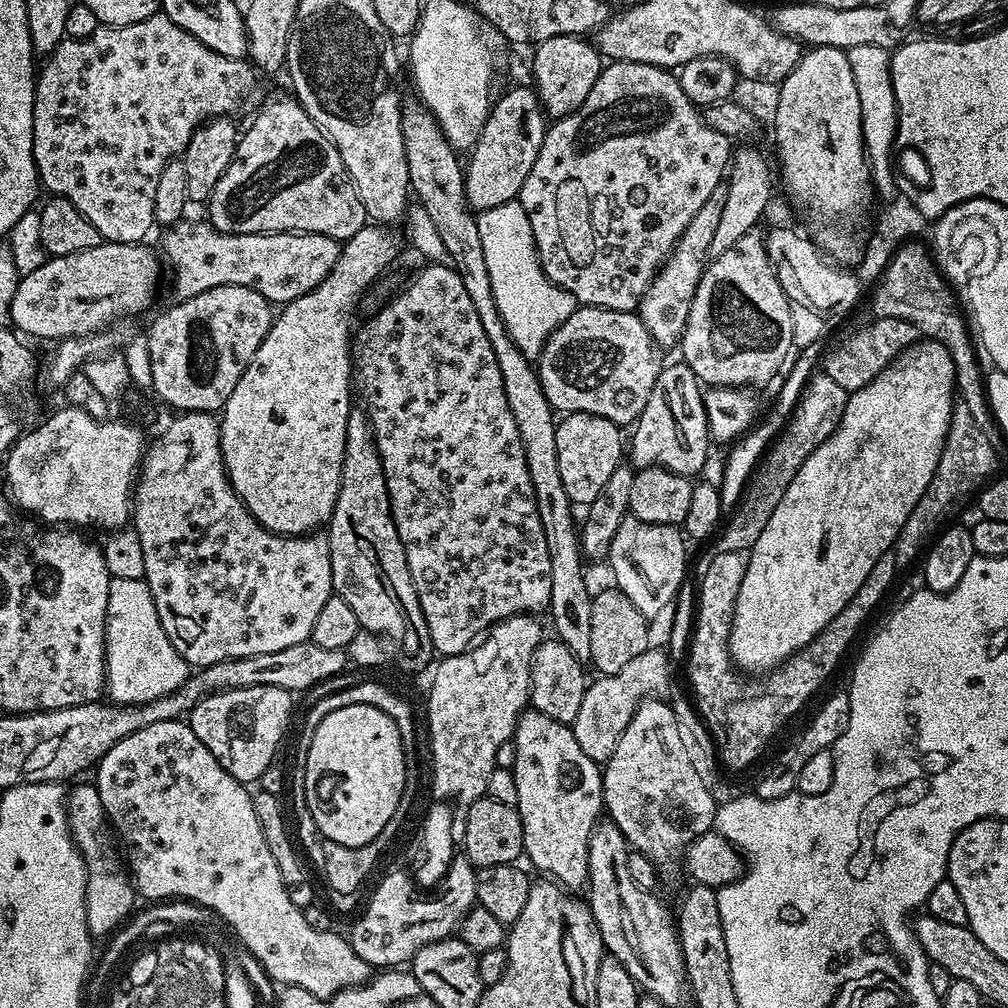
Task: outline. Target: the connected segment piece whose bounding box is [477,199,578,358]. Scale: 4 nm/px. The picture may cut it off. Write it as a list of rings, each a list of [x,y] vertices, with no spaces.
[[[515,199],[500,206],[483,209],[477,217],[480,238],[482,238],[482,254],[486,256],[486,270],[490,274],[490,286],[494,290],[494,302],[498,306],[498,314],[502,314],[502,322],[514,338],[514,342],[522,350],[522,354],[529,358],[539,357],[548,336],[570,314],[575,312],[578,305],[575,298],[566,290],[562,290],[540,269],[540,259],[536,253],[536,243],[533,231],[530,228],[529,218],[526,217],[525,208]]]

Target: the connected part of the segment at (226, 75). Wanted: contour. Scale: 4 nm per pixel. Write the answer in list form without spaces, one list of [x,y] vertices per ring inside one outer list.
[[[160,10],[142,22],[134,22],[121,28],[98,27],[94,30],[94,34],[90,34],[90,38],[81,40],[66,38],[52,51],[52,55],[43,61],[43,64],[36,76],[36,97],[32,111],[34,114],[32,149],[39,183],[43,187],[45,184],[51,195],[69,200],[98,229],[101,241],[110,244],[139,244],[145,239],[144,235],[154,228],[154,190],[158,186],[161,170],[168,165],[169,160],[177,154],[183,153],[194,130],[200,127],[204,121],[217,116],[236,114],[240,103],[251,94],[252,87],[256,84],[256,75],[258,75],[257,69],[247,59],[226,58],[222,54],[210,50],[210,46],[198,42],[198,38],[194,38],[194,34],[186,34],[186,30],[182,30],[182,26],[174,26],[174,22],[170,22],[170,18]]]

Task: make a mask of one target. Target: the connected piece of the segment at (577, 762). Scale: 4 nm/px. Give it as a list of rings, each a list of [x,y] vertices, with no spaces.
[[[535,710],[520,715],[514,739],[516,761],[511,770],[518,786],[515,805],[524,827],[524,856],[540,874],[564,888],[583,889],[588,882],[590,834],[605,811],[601,765],[582,754],[569,725]]]

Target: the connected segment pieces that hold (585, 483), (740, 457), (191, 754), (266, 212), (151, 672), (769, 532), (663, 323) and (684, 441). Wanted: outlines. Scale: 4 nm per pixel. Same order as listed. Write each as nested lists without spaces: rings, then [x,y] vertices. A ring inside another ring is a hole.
[[[585,412],[567,413],[557,423],[556,426],[556,445],[558,446],[558,474],[562,474],[562,486],[566,486],[566,494],[572,500],[573,505],[587,506],[602,494],[602,486],[614,474],[614,470],[622,463],[620,456],[620,432],[621,425],[610,422],[598,414],[586,414]]]
[[[822,342],[810,343],[806,347],[797,351],[797,358],[791,361],[787,369],[787,376],[773,402],[770,410],[755,423],[745,433],[733,443],[728,450],[728,458],[722,472],[722,482],[719,481],[720,497],[722,498],[722,506],[726,512],[731,511],[738,505],[744,488],[756,468],[758,468],[765,452],[770,448],[772,442],[777,439],[778,435],[784,429],[784,425],[791,414],[791,409],[797,404],[802,391],[809,381],[810,377],[815,373],[824,352]]]
[[[183,719],[171,720],[170,722],[154,722],[154,726],[146,726],[126,738],[122,738],[106,755],[95,765],[96,777],[94,783],[98,794],[102,798],[104,812],[108,816],[108,823],[114,829],[119,843],[122,845],[123,855],[126,857],[126,867],[132,877],[132,883],[139,895],[148,899],[148,902],[163,901],[169,893],[182,893],[195,896],[203,900],[205,904],[214,904],[223,913],[223,920],[229,929],[236,931],[236,936],[245,944],[247,951],[256,959],[261,967],[268,973],[273,981],[280,986],[291,986],[310,990],[310,994],[331,998],[347,988],[353,988],[359,984],[365,984],[374,975],[372,965],[362,962],[358,954],[354,954],[351,943],[339,936],[336,930],[314,930],[310,922],[306,922],[303,911],[290,902],[290,894],[282,882],[282,874],[274,862],[274,854],[270,854],[270,846],[266,846],[266,838],[262,834],[262,826],[258,826],[258,814],[254,814],[252,805],[253,793],[245,785],[238,783],[229,772],[202,746],[202,742],[194,734],[191,723]]]
[[[276,96],[266,101],[264,109],[253,118],[252,125],[243,129],[226,174],[218,178],[218,186],[214,186],[212,195],[206,201],[207,223],[213,224],[220,232],[230,234],[317,232],[346,241],[364,228],[364,207],[336,147],[310,118],[310,114],[306,114],[300,101],[288,96]]]
[[[111,577],[108,581],[106,692],[117,704],[144,704],[178,690],[188,681],[190,666],[166,638],[150,586],[144,579]]]
[[[924,338],[905,348],[869,384],[849,395],[840,424],[802,462],[801,468],[793,475],[793,480],[784,484],[785,494],[783,494],[782,500],[774,506],[774,512],[770,514],[770,520],[765,529],[762,530],[762,534],[759,535],[758,540],[754,542],[749,551],[749,568],[742,579],[741,589],[738,590],[736,612],[733,614],[732,629],[729,634],[729,653],[732,655],[732,663],[741,673],[767,674],[772,669],[780,667],[785,660],[795,657],[797,650],[806,647],[817,634],[826,630],[826,626],[830,626],[830,622],[834,618],[838,618],[838,614],[842,614],[846,602],[850,602],[850,598],[854,598],[854,594],[858,594],[858,586],[862,586],[862,582],[866,582],[866,574],[870,574],[870,570],[874,570],[878,558],[882,558],[882,554],[893,551],[898,534],[906,526],[906,522],[912,516],[914,506],[918,506],[922,494],[926,494],[926,486],[930,486],[930,478],[934,478],[934,470],[938,470],[938,462],[942,458],[944,440],[948,437],[954,411],[952,395],[954,398],[957,392],[956,367],[946,346],[942,346],[937,340]]]
[[[722,182],[714,188],[710,197],[706,198],[706,203],[702,209],[694,214],[694,218],[682,234],[682,238],[678,238],[678,242],[672,247],[668,259],[665,260],[660,271],[656,273],[655,278],[652,279],[652,285],[649,286],[646,294],[640,300],[638,309],[640,320],[661,349],[675,349],[684,336],[686,318],[690,314],[690,306],[698,282],[709,263],[710,242],[714,238],[717,225],[719,225],[727,197],[727,183]]]
[[[683,362],[677,364],[665,363],[661,367],[658,378],[654,382],[654,390],[650,390],[650,398],[642,410],[640,419],[636,421],[632,432],[631,463],[637,469],[641,468],[667,468],[669,472],[676,472],[679,476],[695,477],[695,472],[704,468],[708,460],[708,419],[704,409],[704,392],[699,378],[690,370],[690,366]]]

